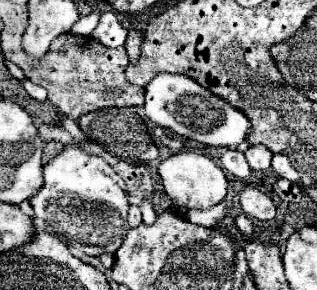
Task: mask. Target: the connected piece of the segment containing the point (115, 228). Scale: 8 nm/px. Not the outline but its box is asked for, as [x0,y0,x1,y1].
[30,146,128,256]

